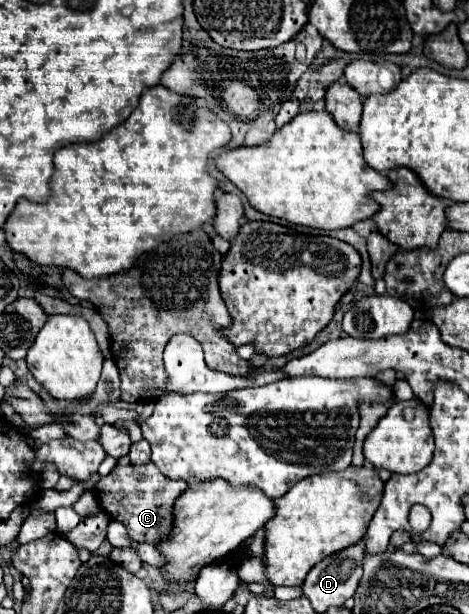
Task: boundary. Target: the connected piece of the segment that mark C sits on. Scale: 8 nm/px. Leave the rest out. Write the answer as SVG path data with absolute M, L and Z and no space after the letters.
M154 463L146 465L126 465L114 467L108 477L100 479L96 485L96 495L100 507L108 511L108 515L126 525L128 535L136 541L160 543L168 537L174 527L174 501L188 487L184 479L166 477Z

